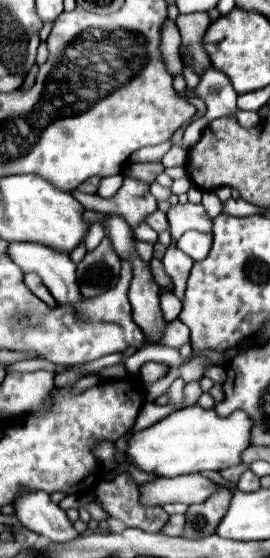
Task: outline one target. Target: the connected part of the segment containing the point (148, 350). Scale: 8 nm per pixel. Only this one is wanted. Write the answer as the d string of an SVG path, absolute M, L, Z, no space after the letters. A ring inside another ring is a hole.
M146 344L145 348L137 350L133 356L129 356L125 360L125 368L133 374L139 374L139 368L145 364L145 362L161 362L161 364L167 364L167 366L181 366L183 360L178 349L167 347L164 345Z

